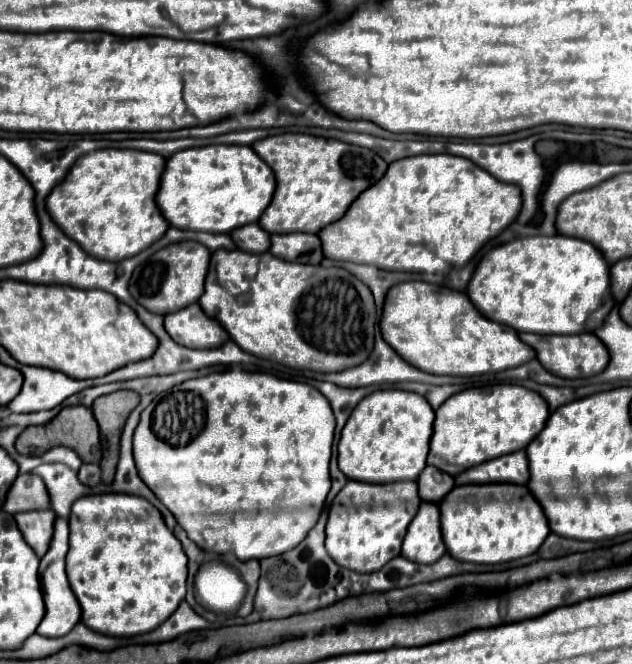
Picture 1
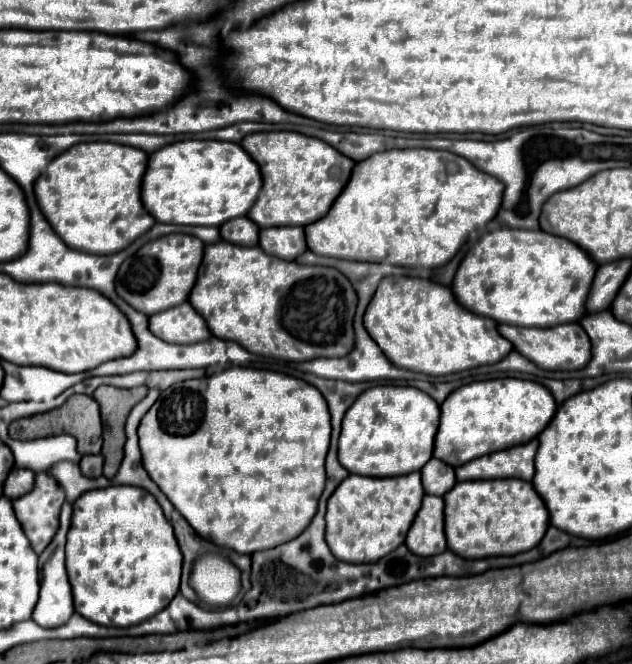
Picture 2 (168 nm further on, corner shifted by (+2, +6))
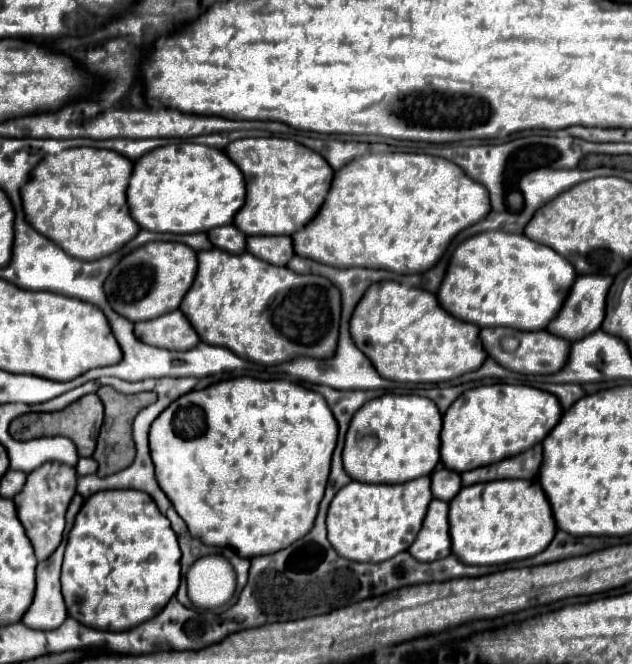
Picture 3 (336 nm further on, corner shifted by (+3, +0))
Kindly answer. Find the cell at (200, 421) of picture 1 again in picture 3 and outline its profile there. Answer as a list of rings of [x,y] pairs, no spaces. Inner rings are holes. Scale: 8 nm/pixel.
[[[249,376],[225,380],[213,386],[207,386],[205,390],[189,392],[181,398],[177,398],[167,410],[159,414],[159,418],[153,422],[149,432],[149,446],[151,446],[151,458],[155,464],[155,474],[161,490],[169,496],[173,508],[177,514],[185,520],[189,532],[193,536],[199,536],[205,544],[213,546],[229,546],[235,548],[243,558],[253,558],[261,554],[273,554],[277,550],[283,550],[285,546],[293,544],[297,538],[303,538],[315,522],[319,502],[323,498],[327,478],[329,478],[329,466],[331,466],[331,454],[337,444],[337,422],[321,394],[307,390],[299,384],[293,384],[289,380],[257,380]]]

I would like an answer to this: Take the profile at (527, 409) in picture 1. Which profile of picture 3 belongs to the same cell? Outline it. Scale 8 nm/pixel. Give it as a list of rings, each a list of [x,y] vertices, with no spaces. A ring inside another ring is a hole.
[[[493,384],[471,388],[463,392],[443,416],[441,462],[445,468],[461,472],[465,466],[473,470],[501,462],[501,458],[511,458],[543,442],[553,426],[557,426],[561,414],[563,408],[557,396],[533,386]]]

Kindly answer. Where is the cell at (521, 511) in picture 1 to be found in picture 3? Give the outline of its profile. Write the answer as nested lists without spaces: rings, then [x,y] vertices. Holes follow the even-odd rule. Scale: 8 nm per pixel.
[[[497,480],[467,486],[449,506],[453,554],[465,564],[493,566],[531,558],[543,552],[557,532],[551,506],[537,480]]]

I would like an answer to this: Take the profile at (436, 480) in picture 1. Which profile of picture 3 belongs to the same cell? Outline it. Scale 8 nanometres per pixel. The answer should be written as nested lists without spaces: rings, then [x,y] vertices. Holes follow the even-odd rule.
[[[447,468],[433,472],[431,474],[431,490],[433,490],[435,498],[449,502],[461,490],[461,476],[453,470],[447,470]]]

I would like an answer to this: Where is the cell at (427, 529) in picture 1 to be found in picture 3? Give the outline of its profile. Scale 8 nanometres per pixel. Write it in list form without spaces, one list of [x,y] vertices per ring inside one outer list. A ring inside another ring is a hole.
[[[431,500],[423,528],[417,534],[417,540],[411,544],[409,554],[419,562],[433,562],[451,554],[449,522],[447,522],[449,504],[443,500]]]

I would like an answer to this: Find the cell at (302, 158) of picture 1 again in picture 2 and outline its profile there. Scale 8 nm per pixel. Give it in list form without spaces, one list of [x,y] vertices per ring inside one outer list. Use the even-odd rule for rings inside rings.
[[[256,132],[248,134],[240,146],[254,158],[262,172],[262,190],[248,218],[260,228],[308,226],[326,216],[334,200],[350,180],[356,162],[334,150],[320,138],[298,132]]]

